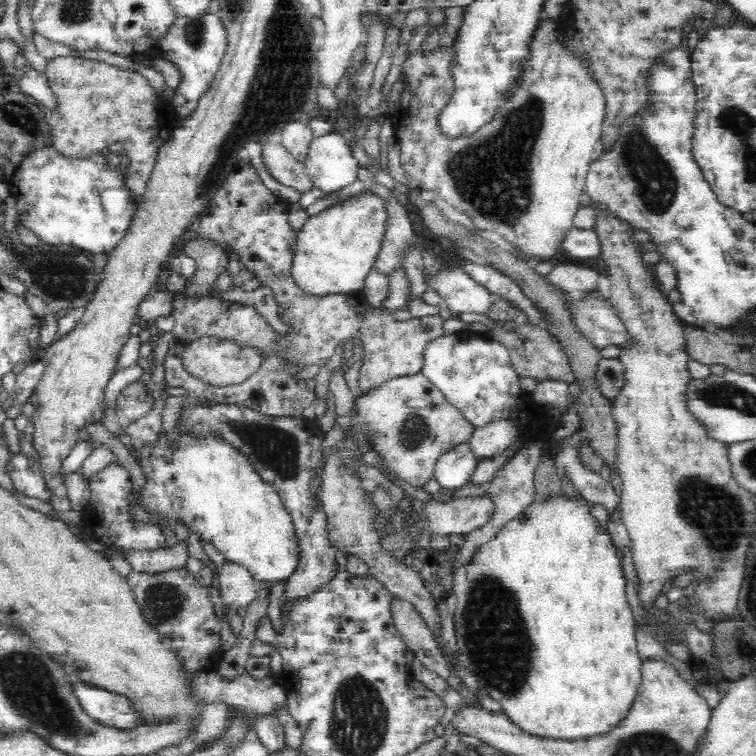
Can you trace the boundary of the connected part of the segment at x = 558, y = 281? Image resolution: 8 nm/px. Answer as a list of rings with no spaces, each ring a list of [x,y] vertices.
[[[558,263],[553,265],[550,272],[544,277],[558,289],[578,294],[596,289],[599,274],[588,267]]]

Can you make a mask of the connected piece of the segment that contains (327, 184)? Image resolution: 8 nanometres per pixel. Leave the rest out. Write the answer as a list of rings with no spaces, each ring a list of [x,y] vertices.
[[[340,131],[314,137],[304,163],[305,174],[327,194],[357,180],[358,161]]]

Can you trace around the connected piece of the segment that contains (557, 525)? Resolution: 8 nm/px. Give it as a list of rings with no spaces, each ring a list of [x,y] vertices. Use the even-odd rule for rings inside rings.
[[[564,492],[553,493],[552,496],[534,496],[533,500],[520,512],[517,518],[512,518],[508,520],[499,530],[496,532],[488,542],[482,542],[479,544],[478,549],[474,552],[474,555],[470,558],[470,561],[466,566],[462,566],[458,569],[453,576],[453,595],[456,597],[456,608],[454,610],[453,624],[454,633],[456,638],[456,650],[454,655],[456,661],[464,670],[468,671],[470,676],[476,678],[479,682],[479,686],[485,688],[487,694],[489,694],[494,700],[497,700],[503,706],[503,712],[506,716],[517,724],[522,730],[525,730],[528,734],[537,734],[538,736],[543,736],[544,738],[562,738],[566,740],[574,740],[574,738],[586,738],[586,736],[594,736],[594,734],[600,734],[604,730],[610,730],[618,720],[622,720],[632,702],[636,698],[638,684],[641,681],[641,666],[642,661],[638,656],[638,650],[636,649],[636,628],[635,628],[635,617],[628,605],[628,600],[626,599],[626,577],[624,577],[623,566],[620,558],[618,558],[619,548],[614,546],[612,539],[608,534],[607,530],[604,530],[604,526],[600,524],[600,520],[592,514],[592,505],[581,496],[566,496]]]

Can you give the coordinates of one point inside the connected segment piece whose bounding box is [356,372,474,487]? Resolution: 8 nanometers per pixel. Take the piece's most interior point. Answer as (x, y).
(415, 424)

